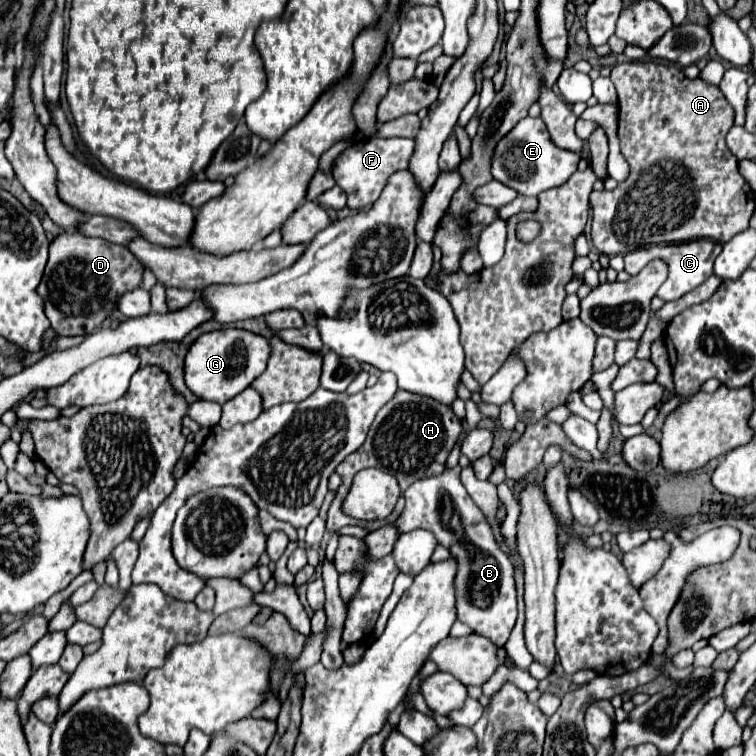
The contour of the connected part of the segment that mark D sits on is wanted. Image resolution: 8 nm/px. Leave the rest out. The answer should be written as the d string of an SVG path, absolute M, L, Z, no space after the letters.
M63 232L49 246L49 262L37 294L43 298L45 314L59 336L89 336L117 310L117 298L139 288L141 280L143 264L125 246Z

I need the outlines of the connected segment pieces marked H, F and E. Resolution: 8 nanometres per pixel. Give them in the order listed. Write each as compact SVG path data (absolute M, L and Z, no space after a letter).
M397 390L395 396L379 410L375 416L371 430L367 434L367 440L359 450L349 454L335 470L335 474L341 476L343 484L337 488L335 498L329 506L329 518L327 518L327 530L339 532L343 526L359 525L367 528L369 532L377 530L382 522L355 520L345 518L341 514L341 498L349 492L349 482L353 480L353 474L363 468L379 468L383 472L389 472L397 478L401 492L405 492L413 482L427 478L427 476L437 476L445 470L445 462L453 446L457 444L459 436L463 432L463 426L459 418L453 414L453 410L441 402L435 402L429 396L413 394L407 390Z
M369 138L355 142L345 154L341 154L333 166L333 178L341 190L347 194L347 208L349 210L363 210L377 202L381 196L389 176L397 170L403 170L409 166L409 160L415 150L415 140L409 138Z
M527 116L515 126L515 130L511 130L511 134L507 134L497 144L491 170L493 170L495 180L517 190L519 194L537 196L543 190L549 190L567 182L569 176L577 172L577 162L579 162L577 154L553 144L541 118Z

